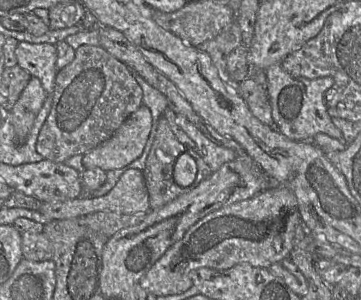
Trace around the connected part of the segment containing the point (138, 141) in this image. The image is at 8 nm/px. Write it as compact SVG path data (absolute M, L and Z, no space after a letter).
M141 105L106 141L83 155L85 169L120 169L141 156L152 128L150 109Z

